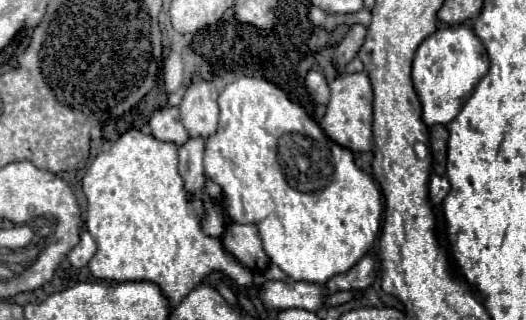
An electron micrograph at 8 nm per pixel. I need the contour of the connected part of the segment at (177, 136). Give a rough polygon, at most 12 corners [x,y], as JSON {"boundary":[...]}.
{"boundary":[[177,106],[155,110],[149,128],[157,140],[181,146],[189,138]]}

